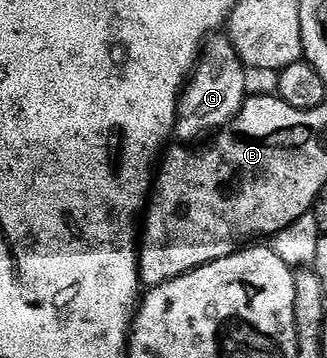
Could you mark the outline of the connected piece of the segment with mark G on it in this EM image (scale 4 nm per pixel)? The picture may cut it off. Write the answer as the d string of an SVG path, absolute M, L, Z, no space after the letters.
M212 34L207 37L195 70L188 80L182 96L179 98L179 115L175 121L175 136L184 145L194 145L194 140L214 137L217 130L222 130L234 120L243 103L247 101L248 69L244 68L237 50L230 39L223 34Z

